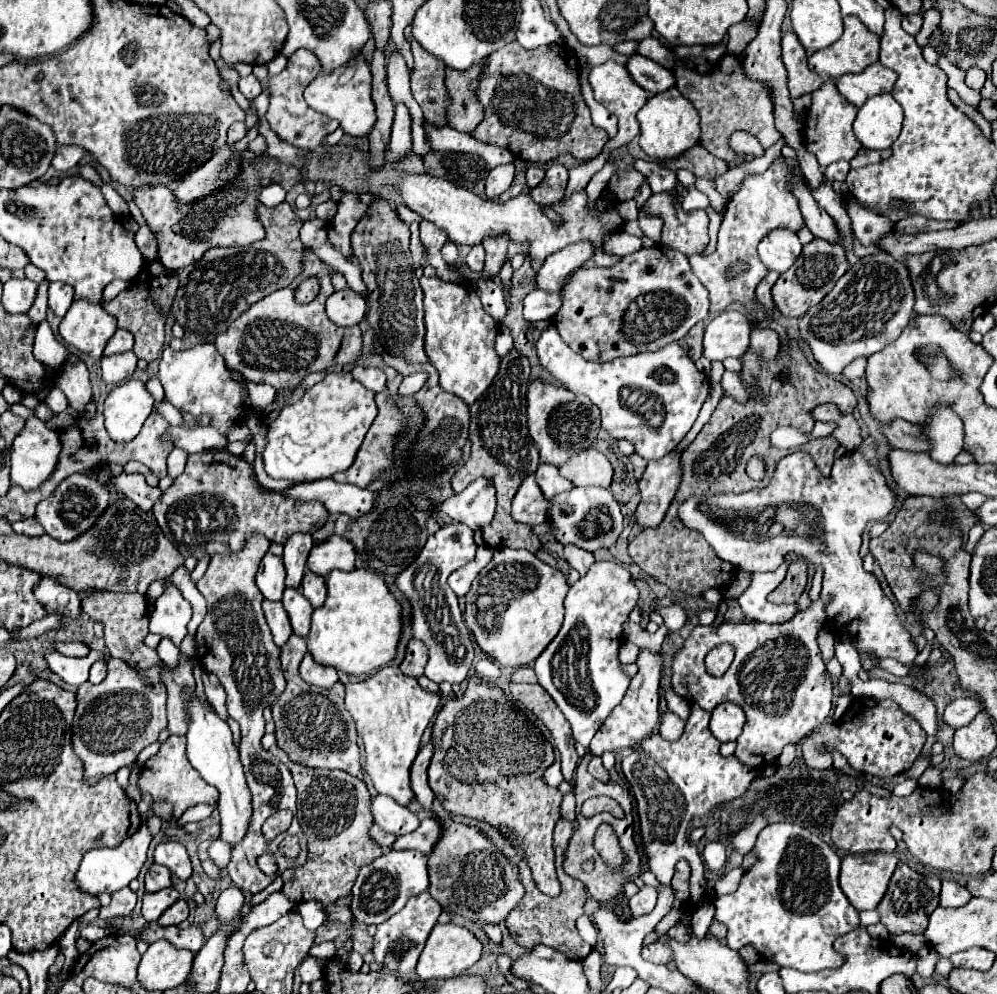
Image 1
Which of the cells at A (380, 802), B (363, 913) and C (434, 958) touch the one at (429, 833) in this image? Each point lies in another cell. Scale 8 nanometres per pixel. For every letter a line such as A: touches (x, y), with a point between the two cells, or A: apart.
A: touches (409, 832)
B: touches (409, 849)
C: apart

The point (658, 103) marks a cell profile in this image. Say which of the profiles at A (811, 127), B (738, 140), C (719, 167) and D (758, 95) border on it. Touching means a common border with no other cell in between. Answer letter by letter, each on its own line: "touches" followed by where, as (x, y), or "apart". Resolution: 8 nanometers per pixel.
A: apart
B: apart
C: touches (680, 155)
D: touches (694, 109)

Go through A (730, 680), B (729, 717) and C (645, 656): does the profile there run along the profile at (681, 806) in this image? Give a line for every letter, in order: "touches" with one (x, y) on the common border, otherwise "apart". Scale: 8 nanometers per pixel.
A: touches (745, 765)
B: touches (711, 730)
C: touches (645, 738)

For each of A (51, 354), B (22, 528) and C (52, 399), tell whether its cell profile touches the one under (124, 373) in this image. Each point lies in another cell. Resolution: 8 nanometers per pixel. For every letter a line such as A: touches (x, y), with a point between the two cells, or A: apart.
A: apart
B: apart
C: apart

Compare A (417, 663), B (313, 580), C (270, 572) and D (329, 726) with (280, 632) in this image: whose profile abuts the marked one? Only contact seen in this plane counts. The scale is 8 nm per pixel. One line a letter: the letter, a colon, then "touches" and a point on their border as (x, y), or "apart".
A: apart
B: apart
C: touches (271, 599)
D: touches (286, 640)

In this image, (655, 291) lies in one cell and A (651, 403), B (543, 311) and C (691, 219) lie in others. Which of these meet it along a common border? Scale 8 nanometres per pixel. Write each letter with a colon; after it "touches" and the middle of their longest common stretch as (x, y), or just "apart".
A: touches (608, 360)
B: touches (559, 307)
C: touches (675, 250)

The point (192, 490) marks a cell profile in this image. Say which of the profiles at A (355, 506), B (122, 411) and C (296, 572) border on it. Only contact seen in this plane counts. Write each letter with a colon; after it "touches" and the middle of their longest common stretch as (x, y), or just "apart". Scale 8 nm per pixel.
A: touches (306, 501)
B: apart
C: touches (296, 533)

